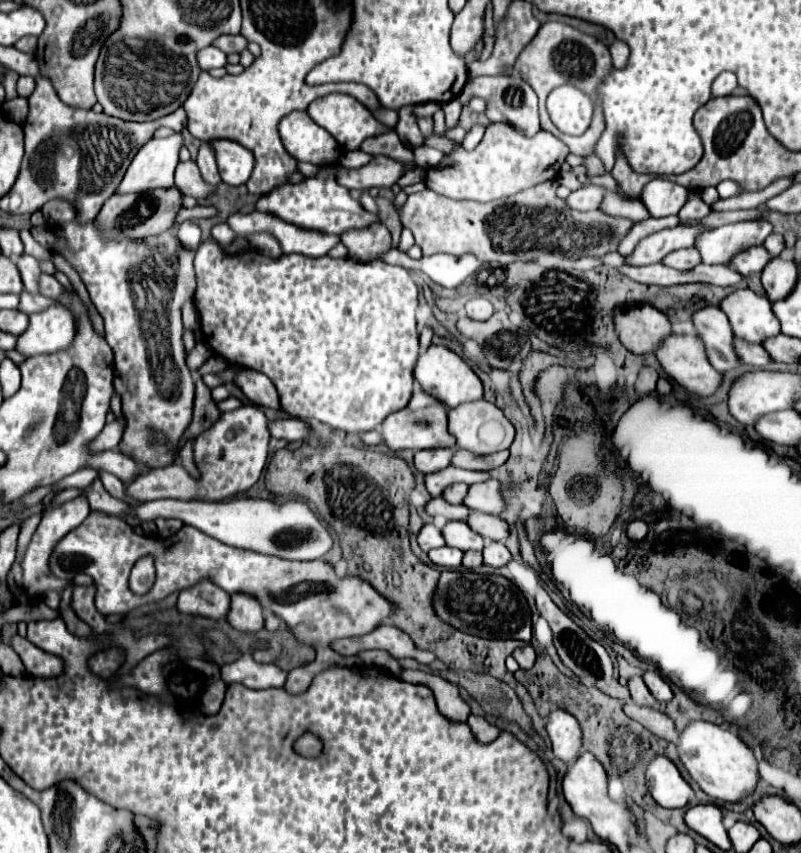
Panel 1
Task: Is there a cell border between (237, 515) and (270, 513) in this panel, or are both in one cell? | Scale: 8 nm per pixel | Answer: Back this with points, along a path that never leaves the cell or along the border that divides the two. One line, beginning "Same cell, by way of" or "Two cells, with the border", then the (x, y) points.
Same cell, by way of (253, 519)

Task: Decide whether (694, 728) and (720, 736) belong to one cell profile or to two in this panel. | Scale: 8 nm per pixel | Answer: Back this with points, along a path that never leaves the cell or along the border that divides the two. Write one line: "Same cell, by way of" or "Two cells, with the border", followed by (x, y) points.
Same cell, by way of (707, 736)

